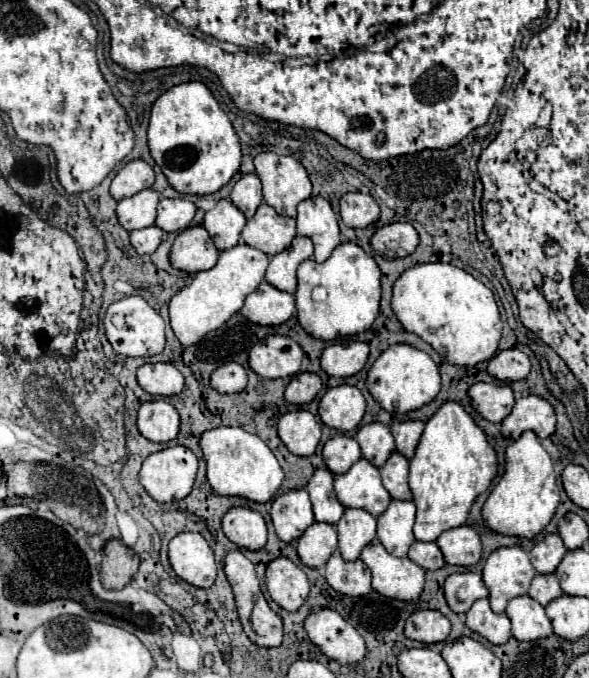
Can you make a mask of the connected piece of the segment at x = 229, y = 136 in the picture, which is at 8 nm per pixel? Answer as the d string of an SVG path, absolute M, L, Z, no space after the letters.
M183 82L163 92L149 120L149 150L169 184L185 194L213 194L239 170L241 142L219 102L203 82Z

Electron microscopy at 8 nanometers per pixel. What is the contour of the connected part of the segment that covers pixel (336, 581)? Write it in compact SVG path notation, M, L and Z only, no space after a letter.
M333 552L327 560L325 578L333 590L345 596L363 596L371 592L371 570L363 560L343 560L339 552Z

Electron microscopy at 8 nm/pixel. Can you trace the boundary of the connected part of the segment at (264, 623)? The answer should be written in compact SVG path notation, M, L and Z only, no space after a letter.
M231 550L225 556L225 574L227 574L229 584L233 586L239 618L241 618L243 630L249 636L249 640L255 642L257 646L265 646L265 648L279 646L283 640L283 620L269 608L269 604L259 588L259 578L257 578L253 562L241 550Z

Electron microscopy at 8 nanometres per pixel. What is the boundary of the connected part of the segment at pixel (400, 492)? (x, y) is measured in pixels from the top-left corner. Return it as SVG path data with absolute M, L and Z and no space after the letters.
M393 452L387 460L387 464L383 464L383 468L381 468L383 486L387 488L391 498L397 498L397 500L411 498L407 476L409 476L409 460L405 456L401 456L399 452Z

